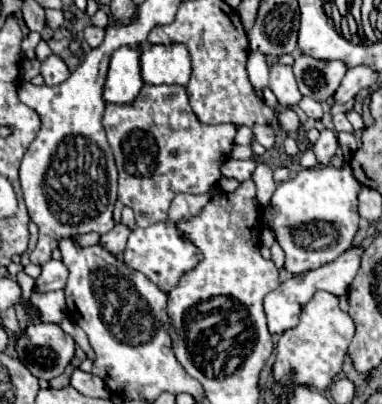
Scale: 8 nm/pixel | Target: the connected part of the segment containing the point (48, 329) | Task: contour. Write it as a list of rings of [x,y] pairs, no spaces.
[[[52,323],[30,325],[24,331],[24,337],[18,337],[16,341],[18,359],[24,361],[32,375],[46,381],[62,375],[74,357],[74,349],[74,339],[66,335],[60,325]]]

